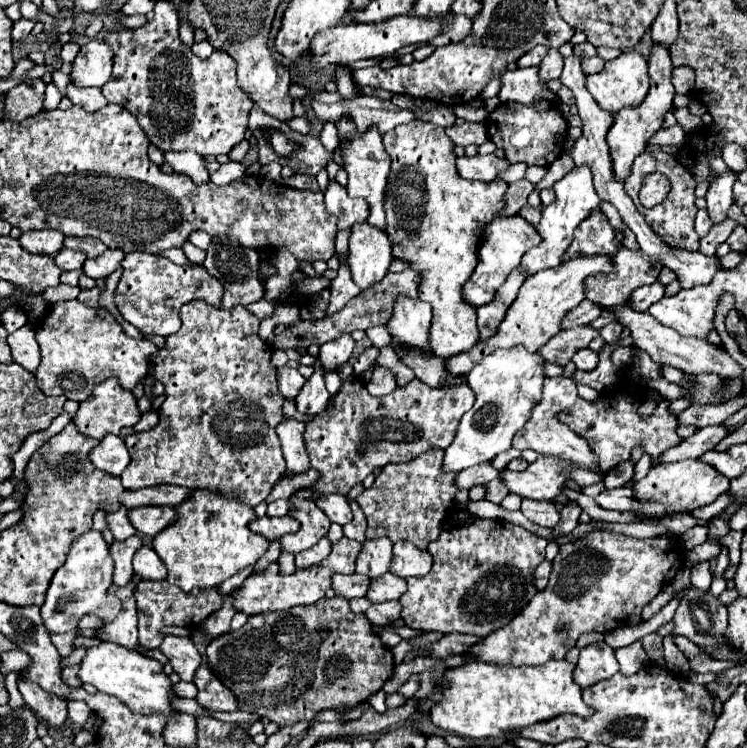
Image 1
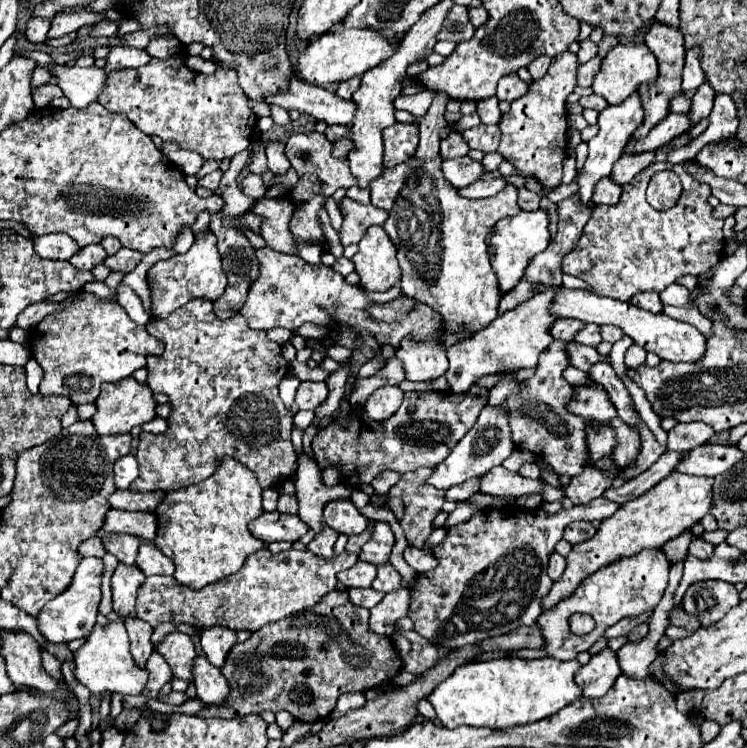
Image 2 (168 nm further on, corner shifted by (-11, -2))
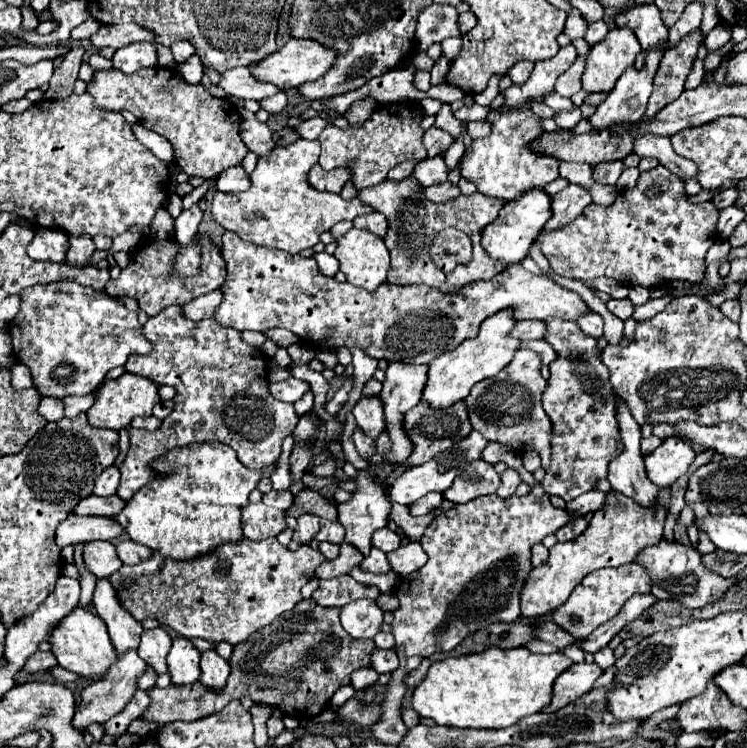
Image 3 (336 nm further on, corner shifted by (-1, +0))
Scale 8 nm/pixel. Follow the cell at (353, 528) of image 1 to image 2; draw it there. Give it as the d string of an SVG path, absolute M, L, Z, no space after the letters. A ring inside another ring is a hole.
M365 531L365 533L361 533L361 535L351 537L351 539L347 541L347 545L345 545L345 551L349 551L349 553L359 553L359 551L361 551L361 547L367 543L367 537L369 537L369 533L367 533L367 531Z

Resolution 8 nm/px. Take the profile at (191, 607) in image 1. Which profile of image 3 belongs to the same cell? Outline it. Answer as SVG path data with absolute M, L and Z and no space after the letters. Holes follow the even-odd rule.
M243 537L239 545L227 543L227 547L217 549L217 553L207 555L205 559L201 559L201 563L173 563L171 559L161 559L161 555L153 553L153 559L149 559L149 563L139 563L137 567L123 565L109 579L113 587L119 591L123 607L137 621L153 617L161 621L165 627L171 627L173 631L181 633L183 637L201 637L209 643L229 641L237 645L257 629L271 625L281 613L293 609L303 599L301 587L309 583L315 569L327 561L321 551L315 551L309 545L301 545L297 551L291 551L283 547L277 539L249 541Z

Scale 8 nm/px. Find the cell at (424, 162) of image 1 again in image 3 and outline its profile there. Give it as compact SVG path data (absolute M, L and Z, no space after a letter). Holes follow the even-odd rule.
M409 175L401 181L385 179L379 185L359 189L359 193L357 193L359 201L367 203L369 207L375 207L375 211L379 211L387 217L387 235L383 239L385 239L385 245L391 253L389 283L397 283L397 285L423 283L423 285L435 287L435 289L445 291L445 293L455 293L469 283L493 279L497 273L501 273L503 267L497 267L497 263L493 263L485 255L485 249L479 245L479 233L487 223L497 219L501 207L505 205L503 199L493 199L493 197L487 197L487 195L481 195L479 191L475 191L469 197L461 195L457 199L451 199L449 205L447 203L429 203L425 199L421 187L423 185L419 185L419 181L413 175ZM447 227L461 229L473 241L471 260L466 264L458 265L451 273L437 269L435 261L429 257L429 249L433 245L433 239Z

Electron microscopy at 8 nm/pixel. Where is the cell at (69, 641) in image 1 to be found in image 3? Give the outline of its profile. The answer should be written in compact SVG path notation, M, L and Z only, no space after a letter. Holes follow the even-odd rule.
M35 651L29 659L27 659L27 663L25 663L25 671L27 673L37 673L37 671L45 671L45 669L49 669L49 667L55 667L57 665L57 659L53 657L53 653L51 651Z

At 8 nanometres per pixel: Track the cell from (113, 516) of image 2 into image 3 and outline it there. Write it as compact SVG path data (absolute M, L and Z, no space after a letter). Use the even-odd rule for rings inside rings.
M69 515L55 531L55 539L59 547L71 543L89 543L97 539L115 539L123 535L125 529L111 517L99 515Z

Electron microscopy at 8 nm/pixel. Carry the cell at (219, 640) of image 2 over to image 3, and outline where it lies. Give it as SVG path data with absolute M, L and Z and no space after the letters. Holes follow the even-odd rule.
M213 649L201 653L201 683L209 687L223 687L229 677L229 663Z

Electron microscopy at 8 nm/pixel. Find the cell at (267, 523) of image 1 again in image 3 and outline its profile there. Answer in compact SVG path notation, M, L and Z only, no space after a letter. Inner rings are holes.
M247 503L241 509L241 515L243 515L241 517L243 535L253 541L277 537L283 529L287 529L285 513L273 511L271 507L265 507L263 503Z

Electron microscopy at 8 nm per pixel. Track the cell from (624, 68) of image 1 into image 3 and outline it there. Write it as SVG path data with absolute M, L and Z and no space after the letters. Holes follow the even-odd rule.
M611 29L601 43L591 47L583 71L583 89L587 93L609 93L617 79L633 67L639 53L641 45L633 31Z

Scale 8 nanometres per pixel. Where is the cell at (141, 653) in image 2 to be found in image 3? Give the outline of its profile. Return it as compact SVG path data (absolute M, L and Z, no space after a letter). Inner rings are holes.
M129 649L127 653L119 655L119 663L115 663L109 669L109 675L105 675L105 681L109 681L111 685L97 685L91 683L83 689L81 693L81 703L79 703L79 711L73 717L73 727L77 727L79 731L85 731L85 727L89 723L105 723L111 717L115 717L117 713L121 713L125 709L125 705L131 701L133 693L137 691L137 679L145 673L145 661L139 657L137 649Z

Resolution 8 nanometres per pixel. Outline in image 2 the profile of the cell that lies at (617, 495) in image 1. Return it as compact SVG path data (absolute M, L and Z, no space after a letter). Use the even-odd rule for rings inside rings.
M599 497L587 505L575 505L571 509L561 507L557 513L547 513L543 507L529 511L515 505L473 513L469 521L451 527L447 537L433 547L433 555L437 557L439 565L419 575L419 579L415 579L415 583L409 587L411 605L407 615L415 623L413 629L435 645L445 645L445 641L451 641L451 649L457 649L487 637L511 633L521 625L535 625L537 617L541 615L541 599L553 585L553 581L547 577L547 561L555 551L555 543L563 539L565 527L573 521L603 521L617 509L617 503Z

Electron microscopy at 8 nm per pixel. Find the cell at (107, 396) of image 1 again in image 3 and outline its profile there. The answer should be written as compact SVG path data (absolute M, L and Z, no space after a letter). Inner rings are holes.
M123 373L117 379L109 379L105 381L97 391L95 391L95 403L93 407L87 411L89 417L89 425L91 427L103 427L103 429L123 429L129 427L133 417L149 417L151 409L155 405L155 391L157 385L145 377L137 377L133 373Z

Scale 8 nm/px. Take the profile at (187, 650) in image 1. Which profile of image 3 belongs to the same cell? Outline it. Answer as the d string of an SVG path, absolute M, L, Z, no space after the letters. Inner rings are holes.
M157 627L157 629L147 629L141 635L141 643L139 643L139 655L141 659L145 659L145 663L149 663L159 675L167 673L167 653L171 649L171 635L167 633L167 629Z

